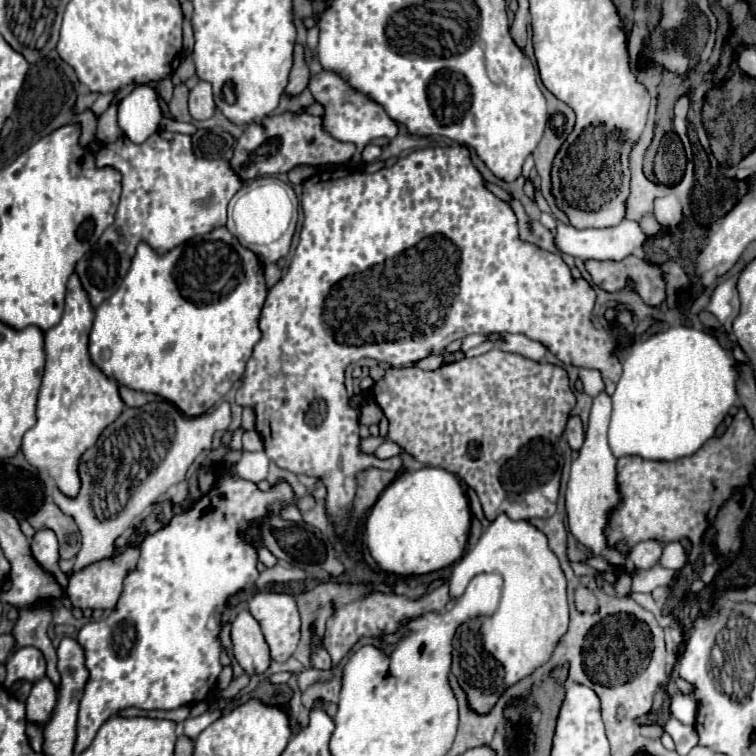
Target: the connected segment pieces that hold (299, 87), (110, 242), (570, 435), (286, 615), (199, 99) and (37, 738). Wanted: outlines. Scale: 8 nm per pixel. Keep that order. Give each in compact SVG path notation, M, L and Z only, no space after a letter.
M303 45L295 47L295 61L293 61L293 69L289 73L289 83L287 83L287 93L289 95L297 95L301 93L309 83L309 69L305 63L305 49Z
M165 129L155 131L141 145L121 137L109 145L101 145L97 165L111 165L123 175L121 203L115 213L115 223L99 237L93 255L85 255L77 267L77 275L91 297L91 305L99 307L109 299L117 285L123 281L137 243L145 241L155 251L167 253L169 249L185 243L195 235L205 235L227 222L227 203L243 181L225 159L203 159L193 153L191 135L171 133Z
M571 417L567 421L567 427L565 427L565 435L567 435L567 443L573 451L579 451L581 445L583 445L583 425L581 425L581 419L579 417Z
M257 593L249 599L249 611L261 625L273 661L287 661L299 645L301 617L295 599L279 593Z
M199 81L189 93L189 109L193 119L209 119L215 113L215 101L211 93L211 85L207 81Z
M27 723L27 737L31 741L33 751L41 751L43 747L43 727L39 723Z

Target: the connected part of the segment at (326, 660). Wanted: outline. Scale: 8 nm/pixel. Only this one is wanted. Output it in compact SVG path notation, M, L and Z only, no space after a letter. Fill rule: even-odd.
M313 647L313 653L311 653L311 663L315 669L331 669L331 657L325 649L321 647Z

